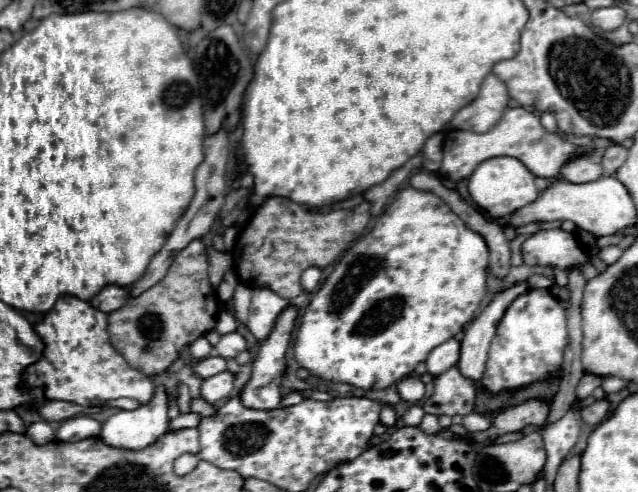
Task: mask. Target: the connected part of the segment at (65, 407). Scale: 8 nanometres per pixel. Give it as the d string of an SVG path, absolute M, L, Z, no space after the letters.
M52 400L52 402L44 402L44 404L36 406L36 412L48 422L60 422L60 420L68 420L80 412L90 414L90 412L98 412L98 410L102 410L102 408L80 408L76 404L60 402L60 400Z

